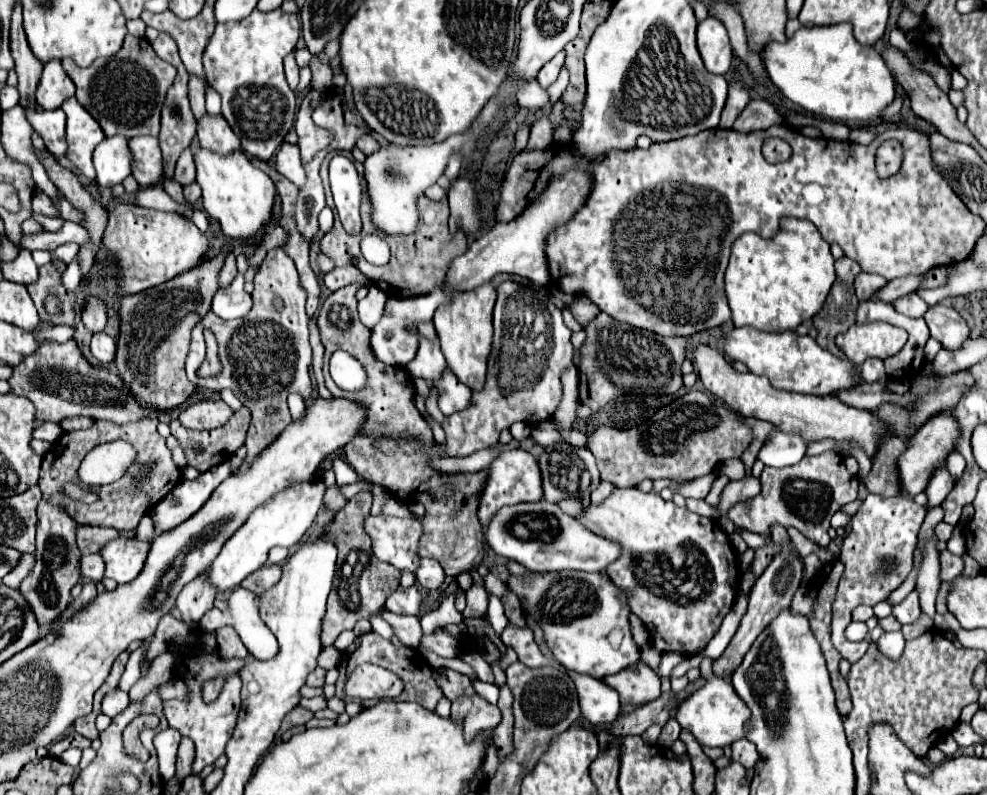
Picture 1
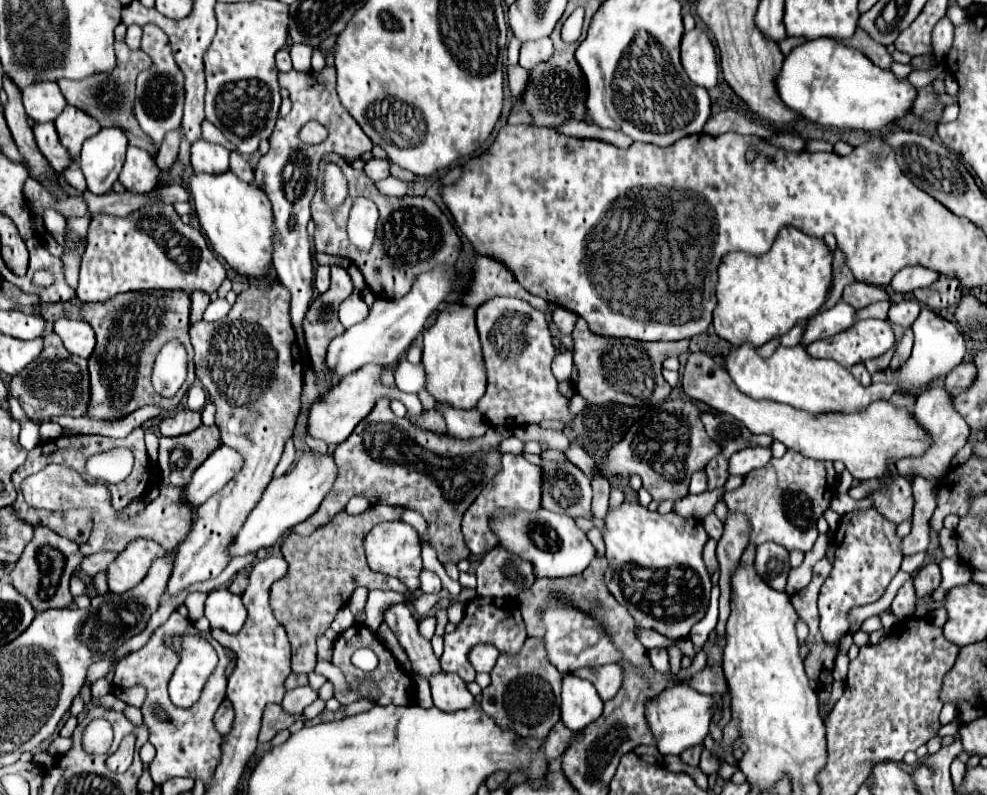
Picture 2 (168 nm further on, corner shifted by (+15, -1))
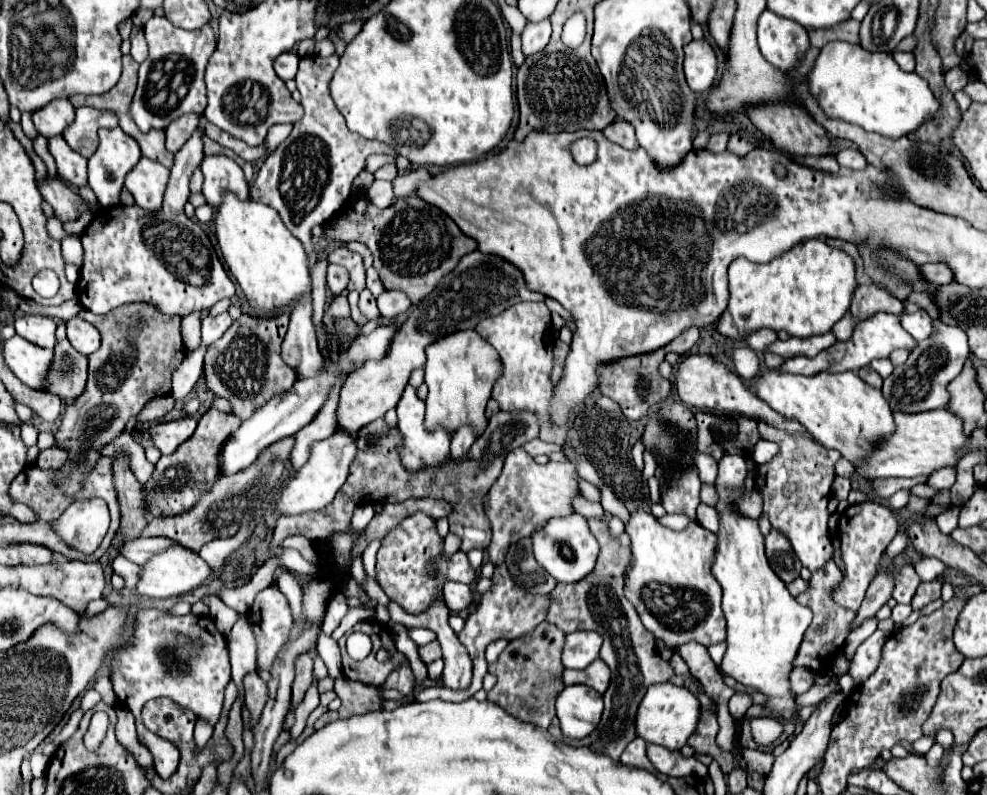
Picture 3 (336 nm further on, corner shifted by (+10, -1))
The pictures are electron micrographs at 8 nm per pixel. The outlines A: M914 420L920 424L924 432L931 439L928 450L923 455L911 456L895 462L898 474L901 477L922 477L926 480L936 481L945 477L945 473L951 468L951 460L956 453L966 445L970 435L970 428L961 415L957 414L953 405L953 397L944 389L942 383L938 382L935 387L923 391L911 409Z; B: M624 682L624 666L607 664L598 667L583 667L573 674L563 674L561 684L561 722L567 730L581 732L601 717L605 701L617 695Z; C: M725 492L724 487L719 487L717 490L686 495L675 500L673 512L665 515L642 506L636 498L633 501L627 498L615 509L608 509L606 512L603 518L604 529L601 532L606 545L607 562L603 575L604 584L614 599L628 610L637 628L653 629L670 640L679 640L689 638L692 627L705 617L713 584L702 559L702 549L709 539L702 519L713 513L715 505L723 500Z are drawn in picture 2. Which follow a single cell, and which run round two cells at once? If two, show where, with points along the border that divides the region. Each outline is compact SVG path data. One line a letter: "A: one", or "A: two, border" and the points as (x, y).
A: one
B: two, border (573, 674), (587, 680), (595, 688), (603, 702)
C: two, border (673, 512), (675, 511), (683, 517), (696, 518), (701, 522)

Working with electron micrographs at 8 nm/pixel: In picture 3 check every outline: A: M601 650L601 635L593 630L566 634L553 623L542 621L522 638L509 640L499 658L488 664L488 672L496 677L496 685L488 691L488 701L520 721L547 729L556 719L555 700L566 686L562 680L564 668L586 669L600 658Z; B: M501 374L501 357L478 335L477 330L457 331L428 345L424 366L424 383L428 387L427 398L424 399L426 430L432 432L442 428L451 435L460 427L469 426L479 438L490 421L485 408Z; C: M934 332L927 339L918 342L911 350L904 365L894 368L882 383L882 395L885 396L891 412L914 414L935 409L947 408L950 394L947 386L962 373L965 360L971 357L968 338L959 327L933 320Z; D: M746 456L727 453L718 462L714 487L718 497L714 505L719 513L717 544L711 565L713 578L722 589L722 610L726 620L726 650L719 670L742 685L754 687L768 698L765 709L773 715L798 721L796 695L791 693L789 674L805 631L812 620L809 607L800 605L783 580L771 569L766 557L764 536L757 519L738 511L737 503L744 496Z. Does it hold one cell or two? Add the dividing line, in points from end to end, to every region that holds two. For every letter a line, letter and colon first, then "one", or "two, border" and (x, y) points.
A: two, border (566, 634), (561, 649), (561, 661), (564, 667)
B: one
C: one
D: one

